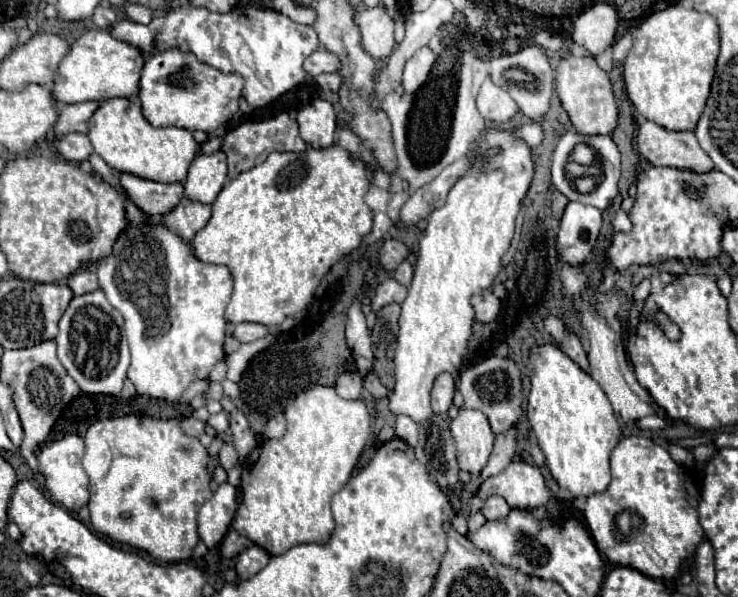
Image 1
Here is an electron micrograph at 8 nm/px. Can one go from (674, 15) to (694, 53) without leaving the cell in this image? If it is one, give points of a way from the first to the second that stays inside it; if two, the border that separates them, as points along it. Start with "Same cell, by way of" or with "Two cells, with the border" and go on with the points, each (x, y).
Same cell, by way of (688, 15)

